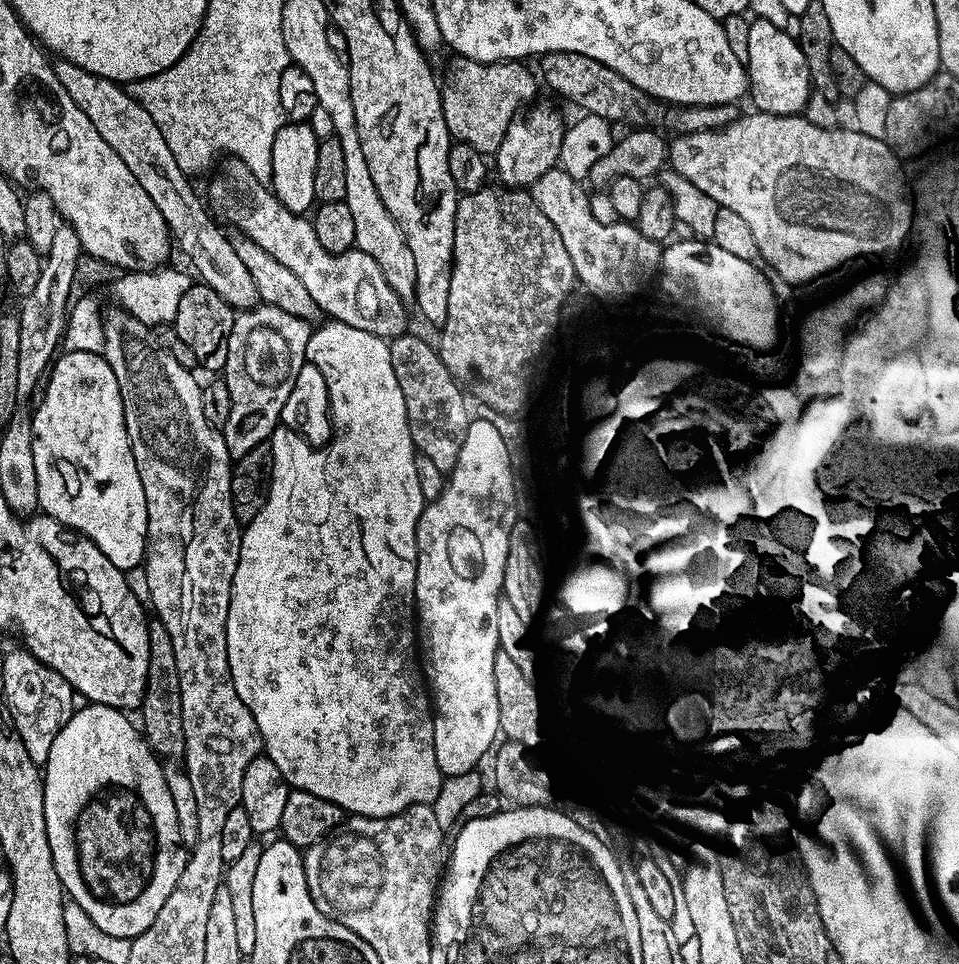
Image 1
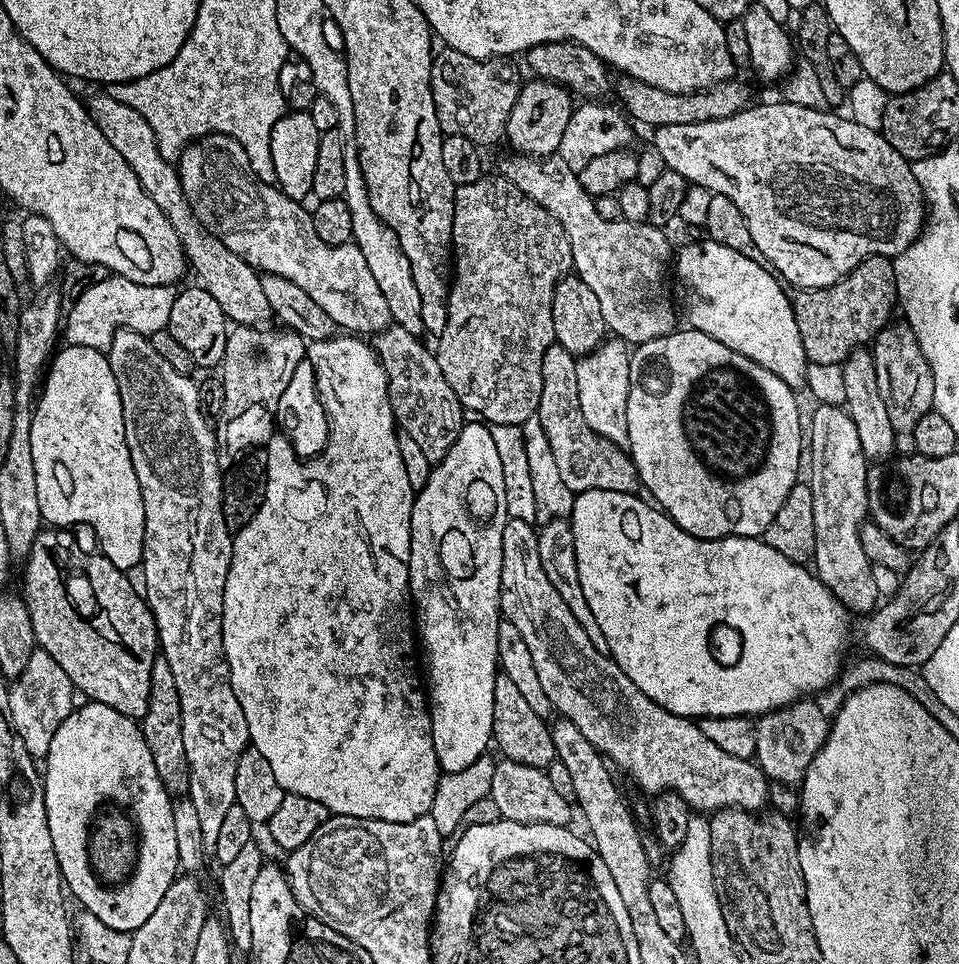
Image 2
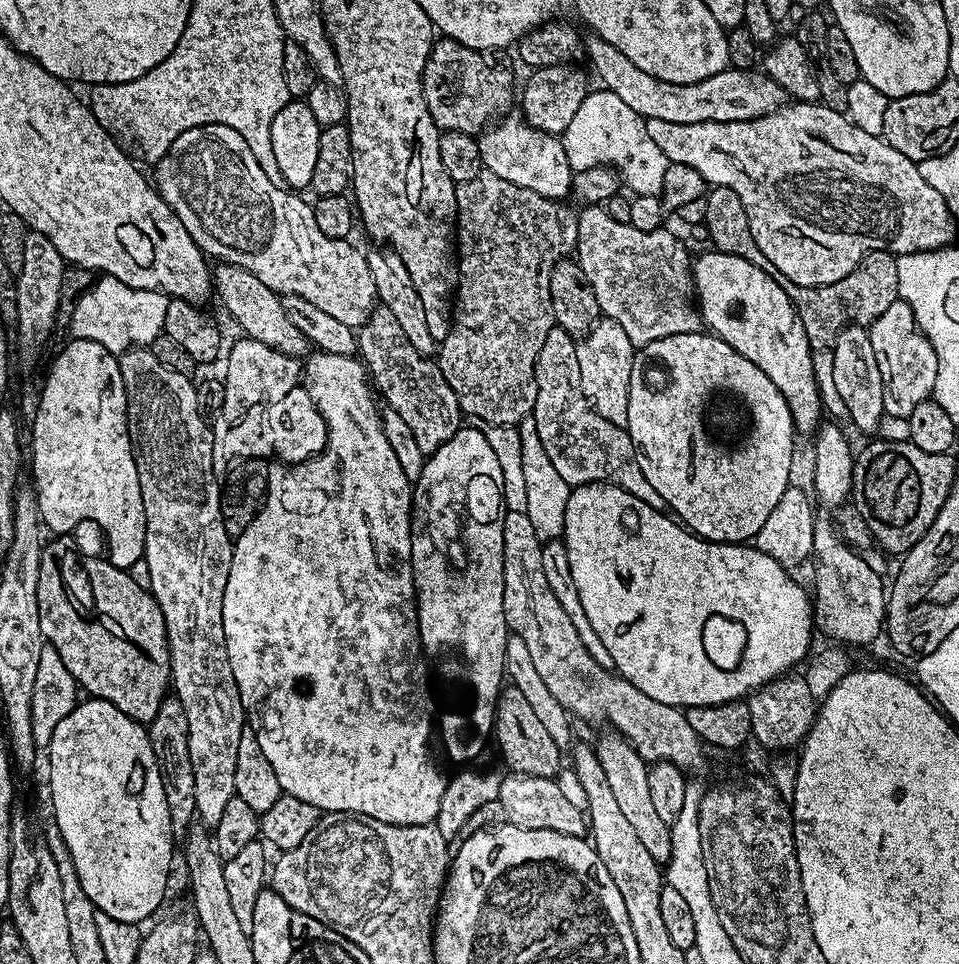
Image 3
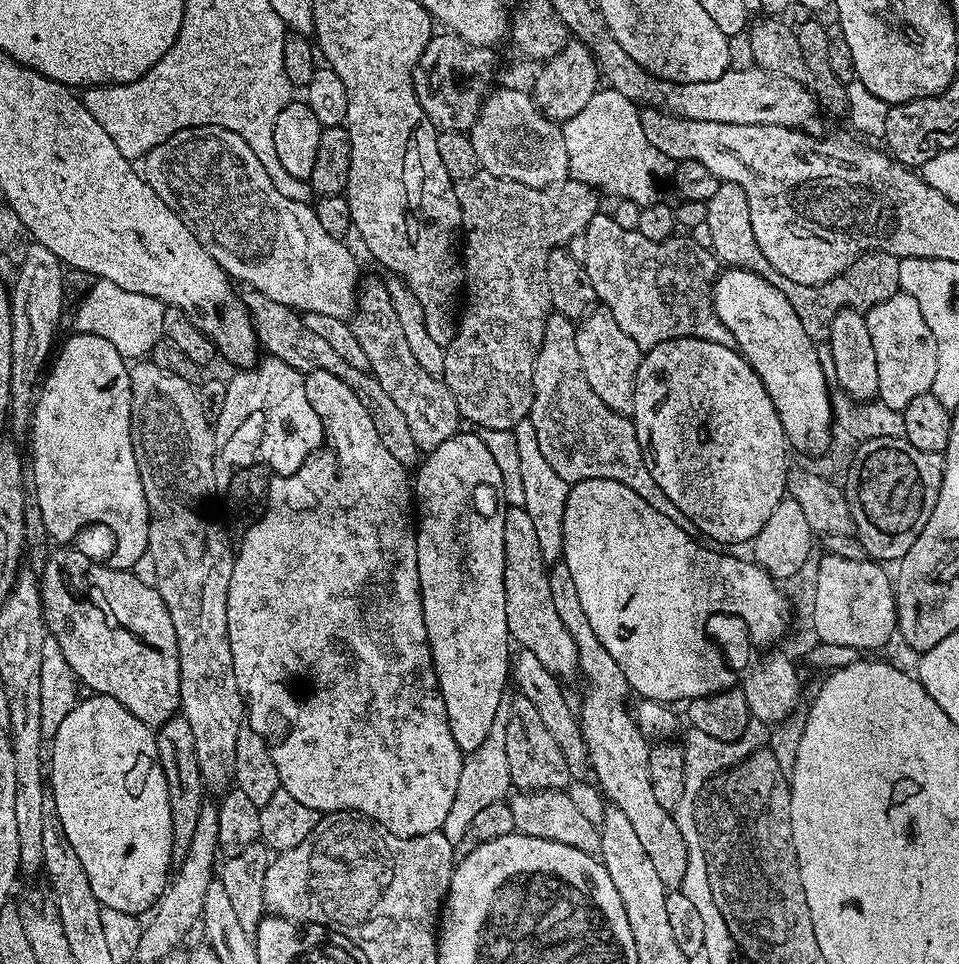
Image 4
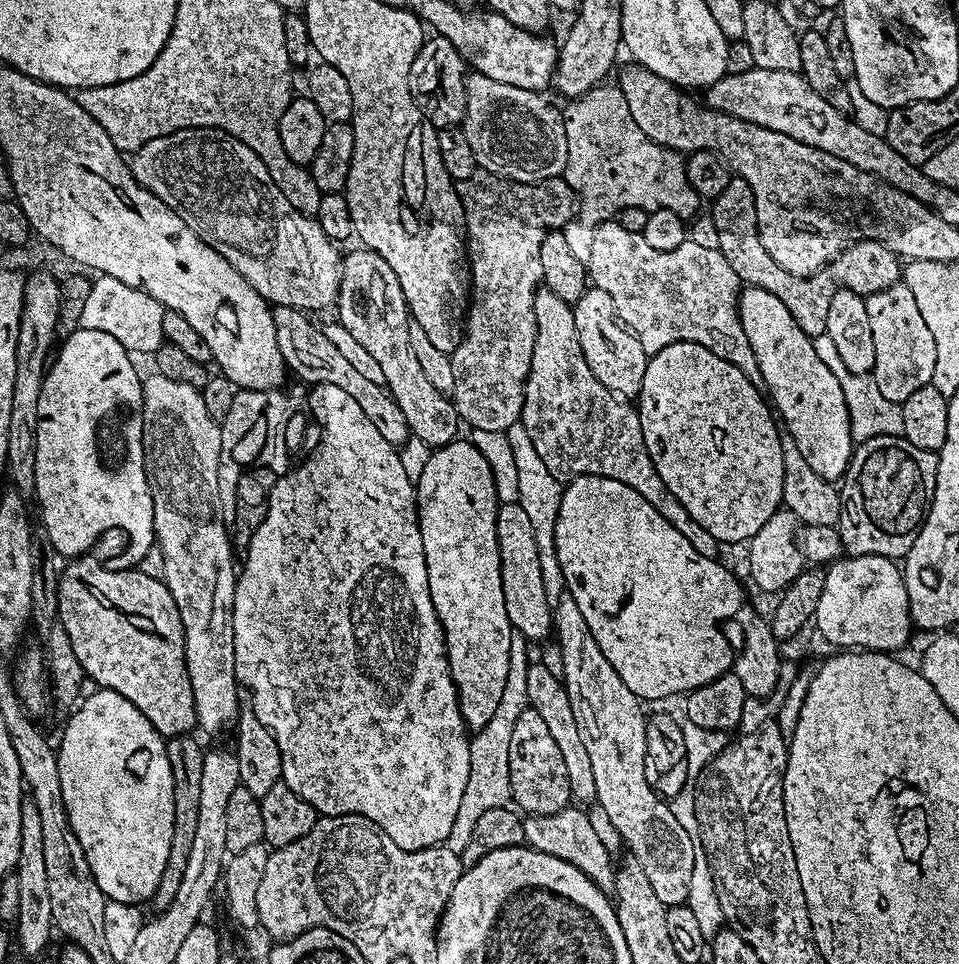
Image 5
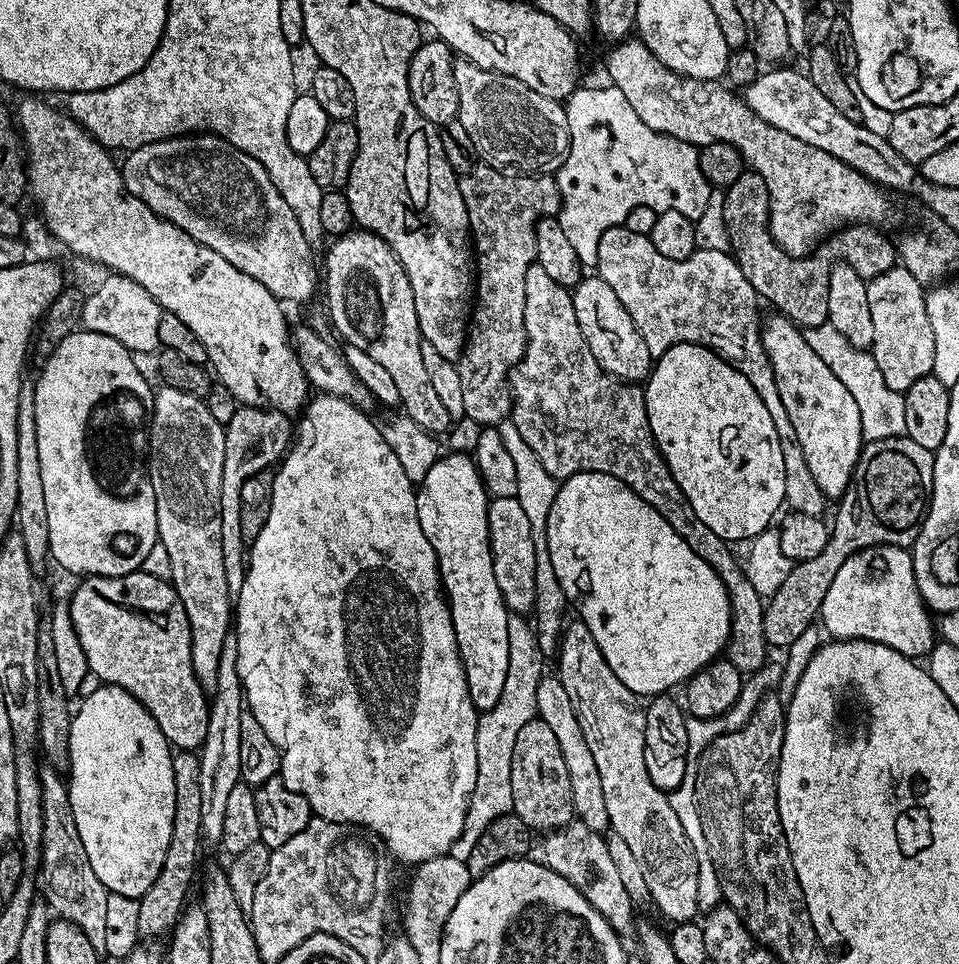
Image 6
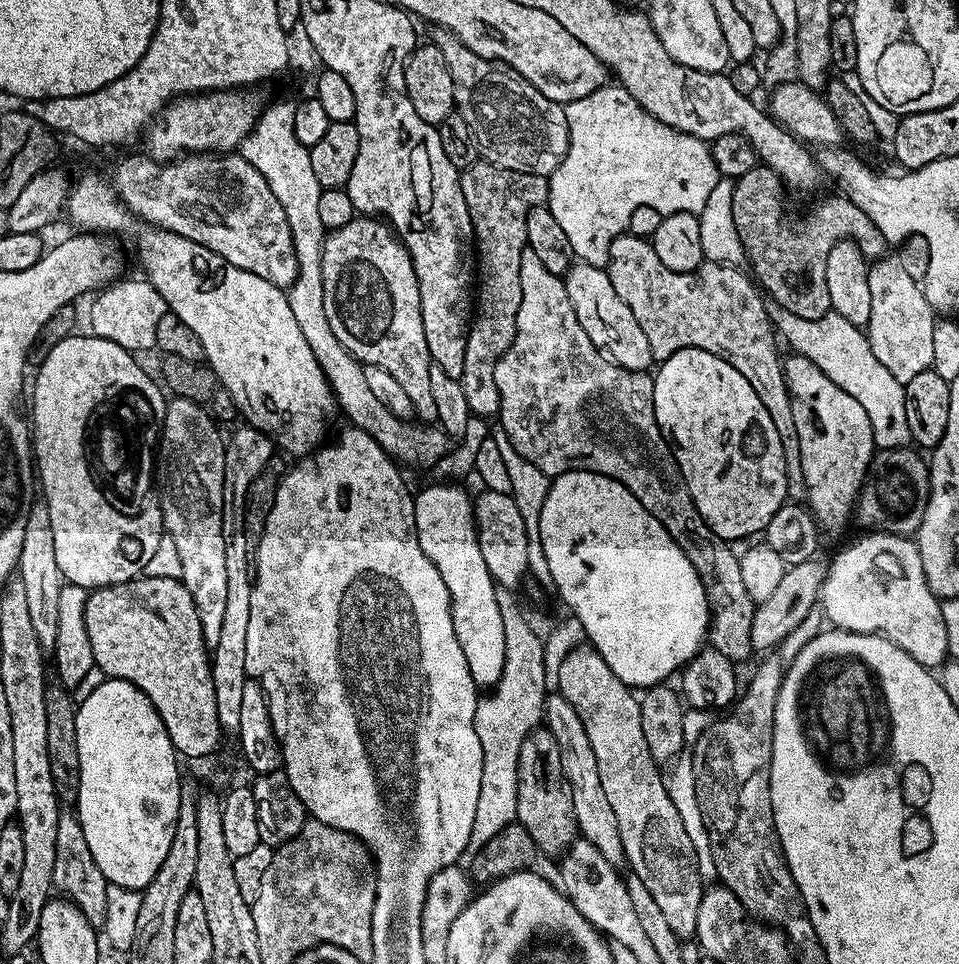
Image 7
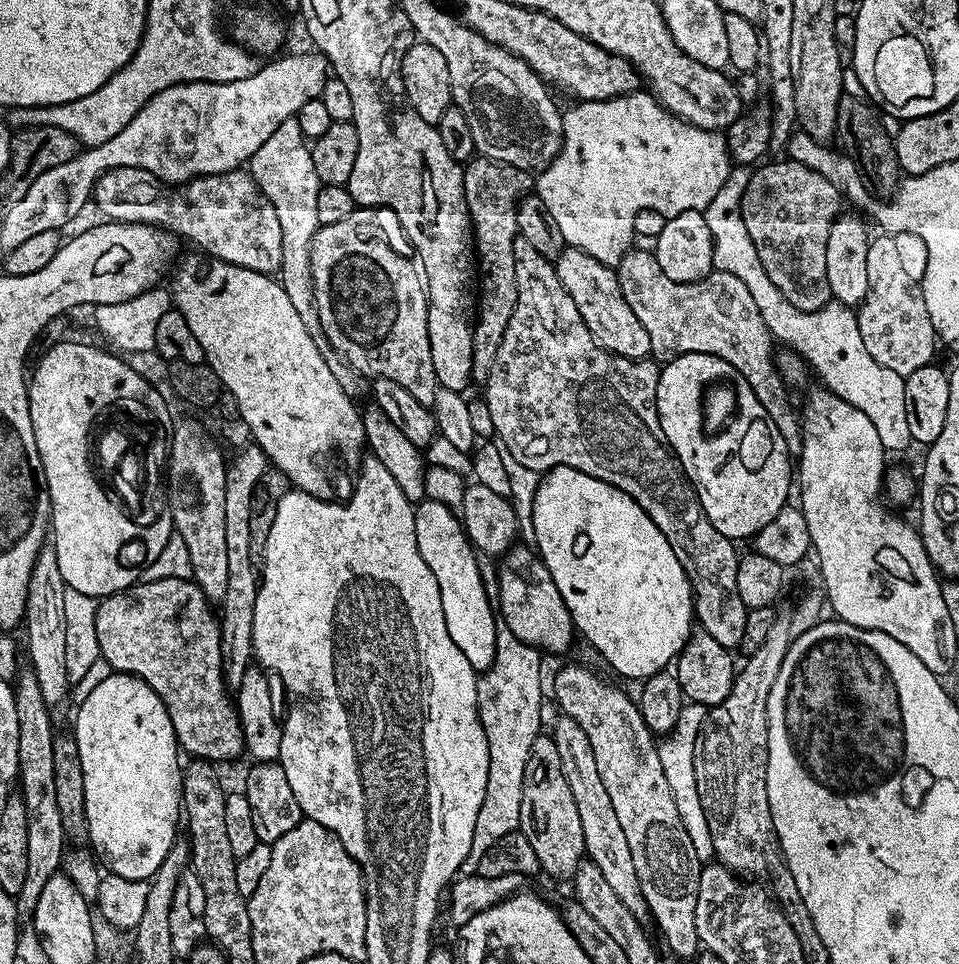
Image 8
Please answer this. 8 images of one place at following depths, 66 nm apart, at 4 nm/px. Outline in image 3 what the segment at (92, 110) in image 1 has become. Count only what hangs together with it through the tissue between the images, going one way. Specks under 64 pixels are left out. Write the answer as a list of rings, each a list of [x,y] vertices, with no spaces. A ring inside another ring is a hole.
[[[217,263],[214,268],[214,292],[224,303],[226,311],[232,315],[232,320],[241,328],[243,335],[249,340],[266,342],[274,350],[287,356],[304,358],[309,355],[310,345],[308,339],[286,318],[283,299],[270,286],[265,286],[250,270],[242,270],[242,266]]]

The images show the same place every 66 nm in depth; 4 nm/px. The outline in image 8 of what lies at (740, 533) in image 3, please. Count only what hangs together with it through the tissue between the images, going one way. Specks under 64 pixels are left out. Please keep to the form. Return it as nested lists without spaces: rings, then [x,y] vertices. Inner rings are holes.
[[[682,354],[673,356],[660,368],[660,381],[656,391],[656,413],[660,419],[662,430],[666,434],[668,444],[676,453],[687,477],[692,481],[693,488],[696,489],[696,497],[700,500],[702,510],[706,518],[722,535],[727,536],[733,542],[741,542],[747,538],[755,537],[766,522],[770,522],[789,503],[788,487],[794,484],[794,460],[788,454],[788,447],[778,434],[778,426],[774,426],[774,418],[770,414],[760,412],[762,402],[756,403],[756,412],[740,412],[736,416],[736,424],[728,428],[728,436],[720,436],[720,444],[716,440],[704,440],[700,436],[700,412],[696,412],[696,400],[700,400],[700,384],[708,384],[712,376],[726,378],[732,376],[734,369],[724,361],[721,356],[711,356],[710,354]]]

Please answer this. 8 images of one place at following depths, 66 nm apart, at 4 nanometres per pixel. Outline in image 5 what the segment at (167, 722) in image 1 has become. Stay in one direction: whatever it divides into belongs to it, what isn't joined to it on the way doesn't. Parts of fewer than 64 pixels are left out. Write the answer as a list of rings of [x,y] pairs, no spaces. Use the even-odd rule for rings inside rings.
[[[195,735],[174,736],[167,741],[170,770],[174,774],[174,834],[170,838],[170,858],[166,858],[166,870],[162,870],[162,878],[158,882],[158,890],[151,898],[151,907],[157,913],[164,912],[170,902],[174,902],[174,894],[178,894],[178,886],[182,883],[182,874],[186,871],[186,858],[190,858],[190,849],[194,843],[194,833],[198,822],[198,802],[202,791],[202,762],[205,749],[195,740]]]

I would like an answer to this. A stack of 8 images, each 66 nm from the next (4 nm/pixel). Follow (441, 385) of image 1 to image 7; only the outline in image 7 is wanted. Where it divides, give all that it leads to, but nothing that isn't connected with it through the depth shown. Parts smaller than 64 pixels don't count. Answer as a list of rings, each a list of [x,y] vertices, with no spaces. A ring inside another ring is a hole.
[[[357,215],[346,226],[331,229],[324,237],[324,249],[322,250],[322,294],[324,295],[324,305],[326,306],[326,319],[330,322],[330,330],[334,330],[334,338],[346,346],[346,350],[355,360],[359,360],[365,366],[378,366],[386,370],[386,374],[392,375],[406,390],[406,395],[410,397],[413,413],[417,417],[421,416],[421,421],[432,422],[436,420],[438,414],[438,405],[434,402],[432,391],[430,390],[430,370],[433,368],[433,362],[430,358],[430,350],[426,346],[426,330],[422,330],[422,306],[420,305],[420,295],[418,294],[418,278],[414,274],[414,266],[408,251],[404,249],[403,244],[394,235],[391,227],[383,219]]]

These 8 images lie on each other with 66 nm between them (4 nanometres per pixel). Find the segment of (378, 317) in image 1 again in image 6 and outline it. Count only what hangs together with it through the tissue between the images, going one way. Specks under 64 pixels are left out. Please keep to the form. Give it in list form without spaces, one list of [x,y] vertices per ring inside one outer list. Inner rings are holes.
[[[177,134],[131,149],[125,156],[128,157],[124,164],[122,160],[122,171],[126,190],[130,190],[134,198],[142,198],[156,216],[169,220],[202,246],[210,246],[214,254],[222,254],[222,258],[226,258],[230,266],[238,266],[242,274],[258,278],[281,302],[308,300],[318,292],[318,260],[312,257],[313,245],[306,242],[306,234],[302,234],[294,210],[286,206],[286,198],[278,194],[262,162],[215,134]]]

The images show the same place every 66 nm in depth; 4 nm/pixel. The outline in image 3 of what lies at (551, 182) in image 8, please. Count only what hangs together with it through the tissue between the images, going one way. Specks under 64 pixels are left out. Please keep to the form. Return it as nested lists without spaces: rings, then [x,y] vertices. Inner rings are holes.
[[[607,90],[599,91],[589,91],[582,106],[578,106],[578,114],[574,114],[570,126],[566,126],[562,133],[569,169],[578,173],[605,166],[614,168],[623,187],[629,188],[629,193],[637,196],[659,196],[662,178],[670,163],[666,154],[662,154],[662,150],[658,150],[658,146],[650,139],[643,117],[630,110],[617,94]]]

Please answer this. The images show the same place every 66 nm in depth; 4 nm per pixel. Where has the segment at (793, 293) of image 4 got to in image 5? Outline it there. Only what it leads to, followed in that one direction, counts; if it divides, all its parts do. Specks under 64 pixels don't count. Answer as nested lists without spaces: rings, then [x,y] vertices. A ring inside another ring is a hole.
[[[733,175],[732,180],[726,182],[726,190],[722,190],[716,195],[711,204],[710,215],[718,232],[717,246],[720,253],[726,258],[726,262],[730,262],[734,274],[738,274],[738,278],[745,285],[770,290],[770,294],[777,296],[786,306],[786,310],[790,310],[790,314],[794,314],[794,322],[798,322],[798,326],[802,326],[802,330],[808,336],[815,338],[826,332],[826,318],[829,313],[830,300],[834,298],[835,292],[840,288],[849,288],[867,298],[873,296],[878,290],[886,290],[890,286],[901,283],[901,257],[897,256],[894,250],[882,246],[882,242],[874,242],[873,240],[860,240],[857,244],[852,244],[841,256],[837,256],[827,268],[820,269],[812,276],[795,276],[782,270],[782,266],[778,266],[778,262],[774,262],[774,258],[770,258],[770,254],[766,254],[766,246],[762,246],[762,238],[756,229],[756,199],[752,197],[750,186],[740,176]]]

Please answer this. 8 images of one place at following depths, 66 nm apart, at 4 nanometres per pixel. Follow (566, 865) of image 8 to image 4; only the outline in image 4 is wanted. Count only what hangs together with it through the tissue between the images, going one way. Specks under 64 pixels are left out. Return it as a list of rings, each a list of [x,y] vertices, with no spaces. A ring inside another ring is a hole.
[[[520,694],[517,700],[511,701],[511,705],[510,722],[506,724],[506,759],[510,765],[512,788],[522,792],[567,789],[574,779],[570,774],[570,766],[566,766],[562,750],[558,750],[558,742],[554,742],[550,730],[546,730],[534,702]]]

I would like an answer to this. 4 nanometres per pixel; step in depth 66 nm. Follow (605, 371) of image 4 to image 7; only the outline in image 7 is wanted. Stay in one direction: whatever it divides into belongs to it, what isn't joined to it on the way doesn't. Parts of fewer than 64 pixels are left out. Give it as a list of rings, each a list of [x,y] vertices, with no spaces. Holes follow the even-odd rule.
[[[573,263],[563,277],[566,290],[570,294],[570,302],[574,306],[574,314],[578,314],[578,322],[582,330],[594,342],[612,363],[619,368],[631,372],[648,372],[654,361],[650,354],[650,342],[646,342],[646,334],[642,334],[642,326],[630,314],[630,306],[618,298],[614,286],[610,286],[610,278],[604,268],[596,268],[593,264]]]

